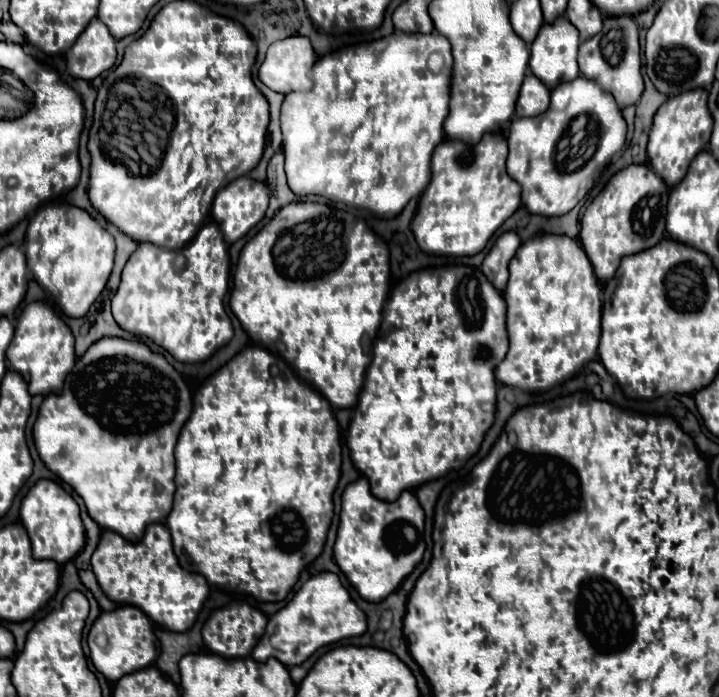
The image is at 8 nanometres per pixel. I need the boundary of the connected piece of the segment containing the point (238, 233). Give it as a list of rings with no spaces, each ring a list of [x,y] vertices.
[[[240,177],[216,193],[212,215],[226,239],[234,243],[244,237],[268,209],[268,187],[250,177]]]

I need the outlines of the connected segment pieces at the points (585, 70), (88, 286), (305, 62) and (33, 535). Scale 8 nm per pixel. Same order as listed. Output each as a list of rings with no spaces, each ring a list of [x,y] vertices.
[[[630,15],[622,17],[606,17],[604,27],[600,33],[596,33],[592,39],[586,39],[580,45],[578,53],[578,65],[584,77],[598,81],[600,87],[604,87],[608,93],[614,95],[620,109],[634,105],[642,91],[644,81],[640,75],[640,43],[638,43],[638,25]]]
[[[46,205],[36,211],[26,231],[28,269],[38,285],[50,291],[68,317],[84,317],[106,287],[114,263],[114,239],[84,209]]]
[[[294,35],[292,39],[272,43],[258,77],[276,93],[288,95],[292,91],[308,91],[312,87],[310,71],[314,63],[316,53],[310,39]]]
[[[40,479],[28,491],[20,507],[20,519],[30,535],[32,553],[36,555],[36,559],[66,563],[74,559],[84,547],[84,525],[80,519],[78,503],[72,495],[68,495],[58,483],[50,479]]]

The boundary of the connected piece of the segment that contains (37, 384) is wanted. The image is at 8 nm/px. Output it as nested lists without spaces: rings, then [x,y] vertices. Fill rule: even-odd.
[[[34,301],[22,309],[16,321],[16,333],[12,343],[8,345],[6,359],[10,367],[26,379],[30,395],[60,393],[66,375],[72,371],[76,363],[72,331],[50,305],[42,301]]]

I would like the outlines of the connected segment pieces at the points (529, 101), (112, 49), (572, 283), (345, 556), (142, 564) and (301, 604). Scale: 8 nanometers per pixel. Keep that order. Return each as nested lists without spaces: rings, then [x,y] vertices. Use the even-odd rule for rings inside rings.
[[[528,71],[520,89],[520,97],[516,101],[516,115],[536,117],[548,109],[548,103],[550,103],[550,91],[546,89],[544,83],[540,83],[540,79],[536,79]]]
[[[92,19],[92,23],[82,31],[80,39],[68,49],[66,65],[72,77],[94,79],[108,71],[116,63],[116,39],[110,35],[108,27]]]
[[[538,235],[522,243],[510,263],[510,281],[504,291],[508,303],[508,337],[510,351],[496,367],[496,379],[504,385],[524,391],[550,389],[558,381],[575,375],[588,361],[594,359],[601,336],[602,299],[592,263],[576,239],[566,235]]]
[[[368,479],[352,481],[342,493],[342,511],[334,559],[362,599],[382,601],[414,571],[424,555],[424,511],[412,491],[396,503],[384,503],[370,493]]]
[[[152,523],[138,543],[130,543],[114,531],[104,531],[92,555],[92,571],[108,599],[140,607],[148,619],[170,631],[188,631],[208,597],[208,581],[204,575],[184,571],[178,565],[170,531],[162,523]]]
[[[318,573],[310,577],[292,597],[292,601],[268,619],[266,633],[254,647],[252,657],[264,661],[276,657],[286,667],[304,663],[316,649],[336,643],[346,637],[358,637],[366,631],[364,611],[350,599],[348,591],[342,587],[336,573]]]

